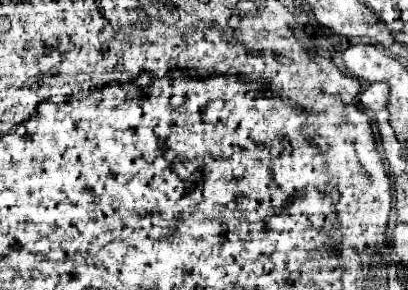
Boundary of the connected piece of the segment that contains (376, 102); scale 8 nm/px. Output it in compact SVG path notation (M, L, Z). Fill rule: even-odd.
M372 83L360 93L360 103L372 109L374 115L388 115L384 107L388 105L388 93L390 93L390 87L386 83Z

